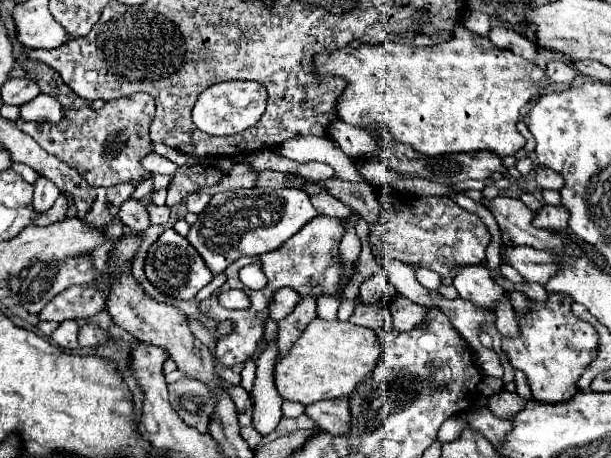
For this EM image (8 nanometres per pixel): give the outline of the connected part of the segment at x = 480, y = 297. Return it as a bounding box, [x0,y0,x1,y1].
[454,265,506,309]

